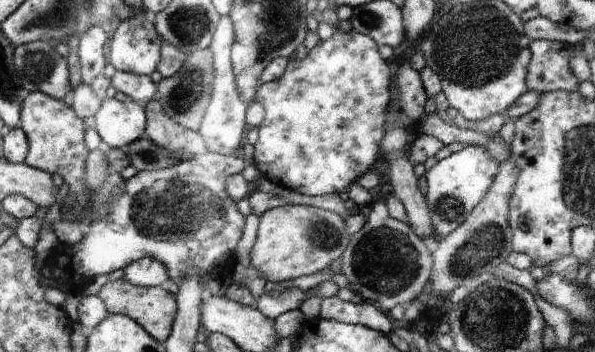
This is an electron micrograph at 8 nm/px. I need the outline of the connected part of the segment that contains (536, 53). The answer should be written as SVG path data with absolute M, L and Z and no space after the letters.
M548 40L531 42L531 64L525 80L527 90L549 92L578 90L579 80L569 68L569 60L575 56L576 45Z

